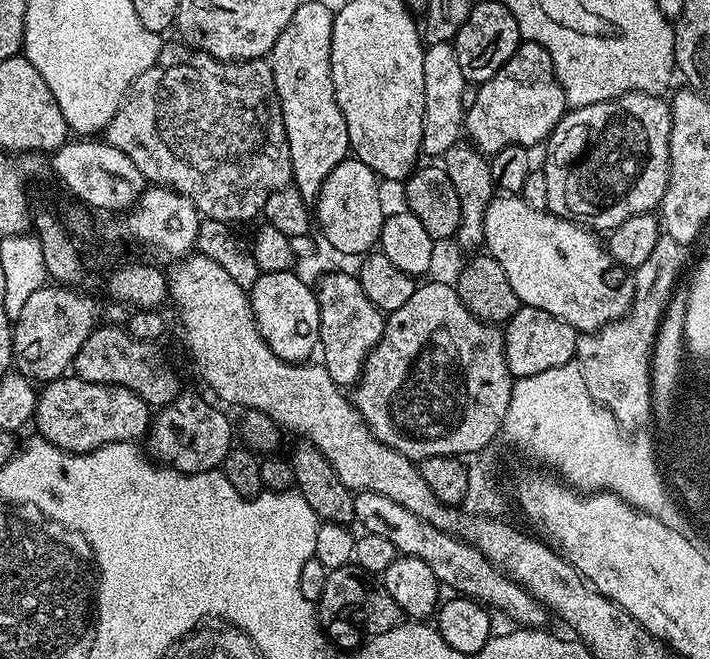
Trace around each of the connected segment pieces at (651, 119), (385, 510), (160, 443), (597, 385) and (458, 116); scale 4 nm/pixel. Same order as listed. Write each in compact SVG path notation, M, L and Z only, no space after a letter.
M627 92L612 100L594 102L585 108L574 108L565 111L558 128L561 140L553 146L548 161L542 165L546 178L547 211L553 216L572 220L589 230L604 234L626 222L626 218L659 209L660 199L666 194L668 185L672 129L672 110L663 95Z
M358 492L353 495L355 523L370 534L382 534L389 542L394 542L397 553L401 556L422 558L430 570L434 570L436 579L445 589L453 588L453 593L466 596L478 604L491 609L498 609L508 616L515 625L541 629L550 618L547 608L489 562L473 544L466 544L459 536L438 530L438 526L430 526L418 514L410 514L406 506L398 506L390 498L373 492Z
M181 394L172 401L171 404L159 409L152 417L150 425L150 441L152 440L152 448L157 452L159 459L165 465L171 466L179 470L179 472L199 473L208 464L208 460L216 464L214 466L223 465L229 448L233 447L232 432L234 436L234 424L228 421L228 416L224 412L219 412L214 408L208 412L208 404L200 396L187 396Z
M635 319L629 324L617 320L597 332L583 333L576 341L575 359L584 374L586 390L625 430L648 424L652 416L652 354L657 339Z
M429 43L425 47L422 78L426 78L426 102L420 151L428 158L443 158L450 146L461 143L466 111L462 106L462 90L466 81L462 74L462 66L458 66L458 54L451 43Z

